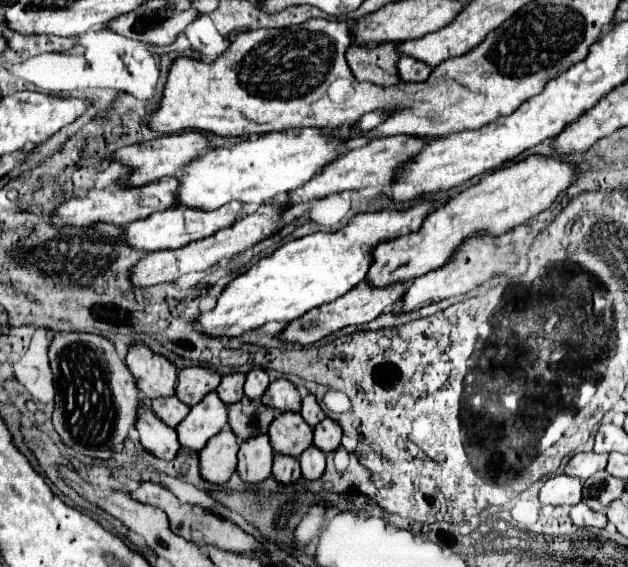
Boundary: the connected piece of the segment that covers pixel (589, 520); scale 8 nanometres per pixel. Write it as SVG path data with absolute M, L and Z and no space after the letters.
M577 503L573 509L571 509L571 519L577 527L597 527L597 529L603 529L607 525L607 517L603 513L595 513L591 511L585 503Z

